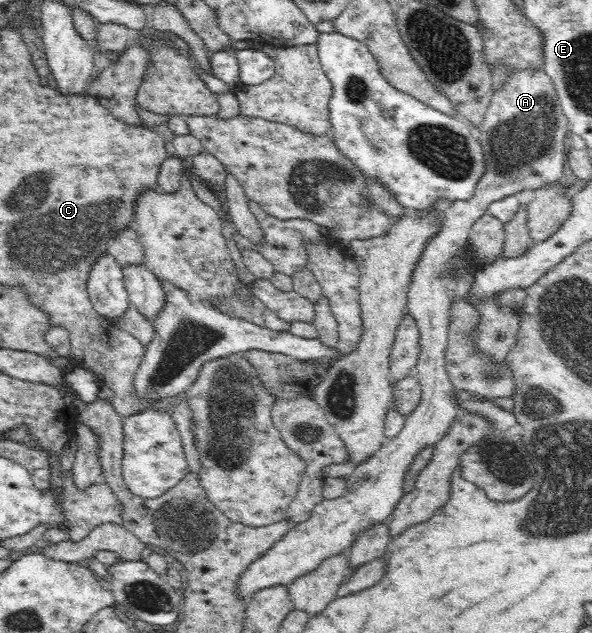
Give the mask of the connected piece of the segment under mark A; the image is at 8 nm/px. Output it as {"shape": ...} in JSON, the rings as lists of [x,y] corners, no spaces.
{"shape":[[[522,68],[513,71],[505,84],[491,94],[489,108],[484,116],[484,121],[476,128],[475,133],[484,151],[486,170],[477,184],[470,199],[452,202],[441,214],[441,227],[437,234],[429,239],[429,244],[423,250],[421,258],[413,270],[411,286],[408,296],[407,312],[416,321],[420,330],[420,353],[418,354],[417,366],[412,370],[412,375],[418,378],[422,388],[422,397],[417,408],[406,418],[406,425],[398,434],[397,438],[388,440],[366,463],[355,467],[346,476],[349,490],[340,498],[334,500],[325,499],[314,506],[310,519],[299,523],[293,531],[285,534],[265,554],[255,559],[239,580],[239,598],[245,602],[251,601],[253,594],[261,589],[277,588],[289,585],[294,579],[299,578],[315,570],[323,560],[335,554],[346,552],[356,541],[357,536],[365,534],[372,526],[389,520],[397,503],[406,493],[403,490],[404,476],[414,461],[414,456],[423,448],[435,445],[443,439],[452,422],[460,415],[462,409],[458,402],[457,389],[449,382],[449,375],[445,370],[445,347],[448,346],[448,326],[450,323],[450,309],[452,303],[470,291],[474,285],[475,274],[480,267],[471,264],[461,265],[455,276],[450,276],[450,260],[459,256],[469,247],[468,238],[474,223],[483,215],[488,214],[488,206],[492,202],[504,199],[508,196],[527,196],[528,192],[546,187],[547,184],[563,184],[565,179],[564,166],[568,149],[568,140],[571,137],[568,130],[567,117],[561,111],[558,94],[543,69]]]}

